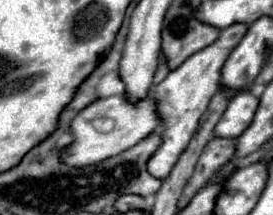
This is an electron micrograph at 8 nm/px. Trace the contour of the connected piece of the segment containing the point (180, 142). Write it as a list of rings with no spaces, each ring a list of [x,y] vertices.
[[[235,23],[227,29],[223,29],[215,43],[207,45],[207,49],[201,49],[199,53],[193,53],[187,61],[183,61],[177,69],[173,69],[159,85],[155,85],[153,97],[157,99],[157,109],[163,119],[163,129],[161,129],[163,145],[157,149],[155,157],[151,157],[151,161],[149,161],[149,173],[153,177],[165,179],[169,175],[169,171],[173,169],[175,161],[179,159],[179,155],[187,147],[189,139],[193,137],[193,133],[199,125],[199,117],[203,115],[203,111],[209,105],[209,99],[221,87],[223,63],[227,61],[227,57],[231,55],[231,51],[237,47],[237,43],[243,39],[245,33],[247,33],[245,23]]]

